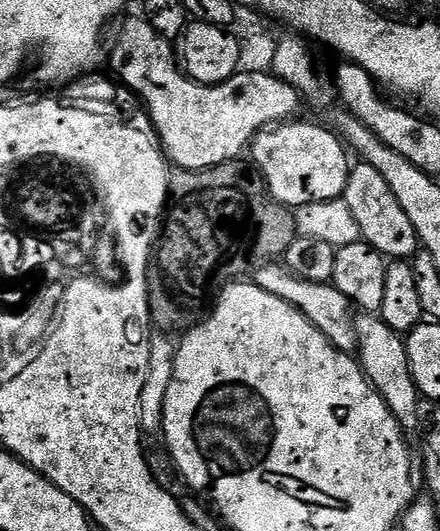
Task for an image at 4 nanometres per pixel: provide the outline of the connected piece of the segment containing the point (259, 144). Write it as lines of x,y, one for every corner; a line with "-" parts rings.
300,120
286,121
257,133
250,146
252,161
257,165
253,166
263,177
267,192
280,205
295,207
341,200
348,186
349,150
331,128

